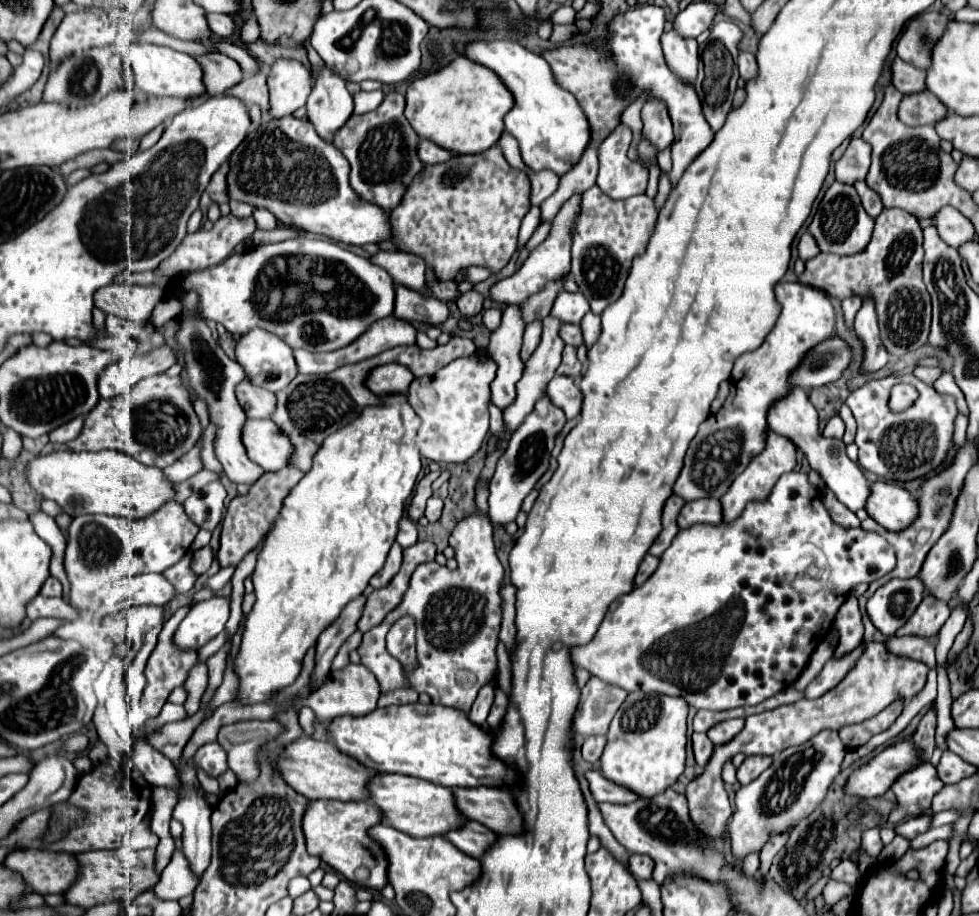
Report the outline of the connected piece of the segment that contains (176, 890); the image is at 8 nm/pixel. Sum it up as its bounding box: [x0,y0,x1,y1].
[153,851,199,899]

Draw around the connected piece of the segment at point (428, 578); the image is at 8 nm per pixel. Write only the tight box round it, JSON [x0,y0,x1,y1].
[359,479,505,713]

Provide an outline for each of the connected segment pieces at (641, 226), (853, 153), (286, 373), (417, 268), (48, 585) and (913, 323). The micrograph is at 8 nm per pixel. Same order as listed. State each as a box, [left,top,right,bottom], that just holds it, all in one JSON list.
[[571,185,657,315],[835,139,871,183],[235,329,297,393],[371,251,425,291],[41,577,61,597],[799,209,931,359]]

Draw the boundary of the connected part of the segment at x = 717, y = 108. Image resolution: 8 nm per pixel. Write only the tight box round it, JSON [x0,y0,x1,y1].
[699,85,731,131]

